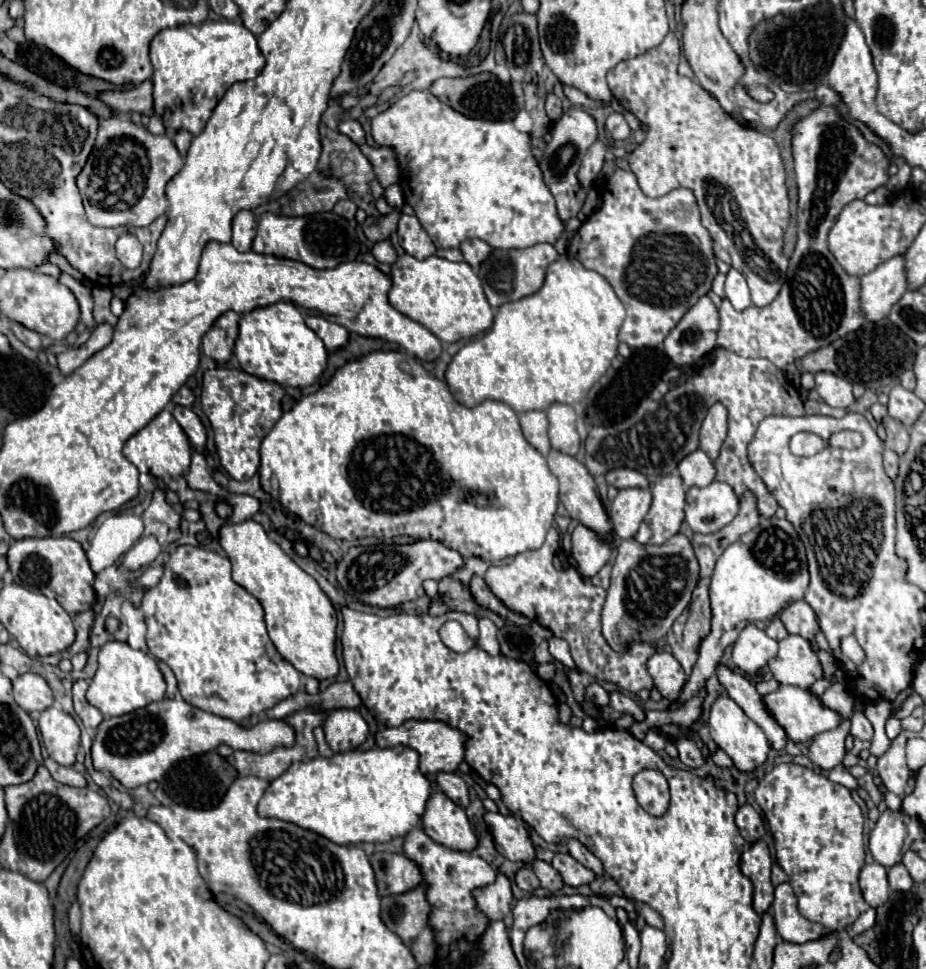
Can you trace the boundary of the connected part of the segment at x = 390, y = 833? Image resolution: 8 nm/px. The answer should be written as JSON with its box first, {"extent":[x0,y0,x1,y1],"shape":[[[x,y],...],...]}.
{"extent":[260,745,432,845],"shape":[[[396,745],[390,749],[368,749],[336,753],[332,757],[316,757],[306,763],[296,763],[288,773],[270,783],[268,791],[260,799],[260,815],[282,821],[292,821],[304,829],[312,829],[330,841],[340,845],[358,843],[384,843],[394,837],[402,837],[420,825],[426,801],[432,793],[432,783],[418,769],[418,751]]]}

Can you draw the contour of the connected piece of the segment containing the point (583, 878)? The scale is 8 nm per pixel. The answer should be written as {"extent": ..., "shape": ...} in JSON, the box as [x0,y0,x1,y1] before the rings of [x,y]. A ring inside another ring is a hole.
{"extent":[552,853,596,887],"shape":[[[556,853],[554,859],[552,859],[552,867],[556,871],[560,871],[560,875],[564,877],[564,883],[572,885],[572,887],[578,887],[578,885],[584,885],[584,883],[588,885],[596,879],[596,875],[590,869],[586,869],[582,863],[578,863],[568,853]]]}

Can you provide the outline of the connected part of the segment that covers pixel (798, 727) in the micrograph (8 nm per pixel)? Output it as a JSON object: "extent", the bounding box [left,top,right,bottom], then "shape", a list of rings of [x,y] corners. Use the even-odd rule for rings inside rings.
{"extent":[762,685,842,743],"shape":[[[780,685],[776,691],[762,697],[766,711],[776,719],[776,723],[786,731],[788,739],[794,743],[806,743],[814,735],[824,733],[828,729],[836,729],[842,723],[842,717],[838,713],[832,713],[828,707],[820,705],[820,699],[812,695],[808,689],[792,687],[792,685]]]}

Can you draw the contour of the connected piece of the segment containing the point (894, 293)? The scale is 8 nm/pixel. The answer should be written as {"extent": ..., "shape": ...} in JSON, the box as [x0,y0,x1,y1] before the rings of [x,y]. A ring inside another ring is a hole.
{"extent":[860,257,906,321],"shape":[[[892,257],[884,265],[860,279],[860,313],[866,321],[880,321],[888,317],[892,305],[906,293],[904,257]]]}

